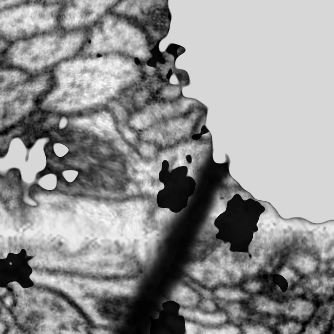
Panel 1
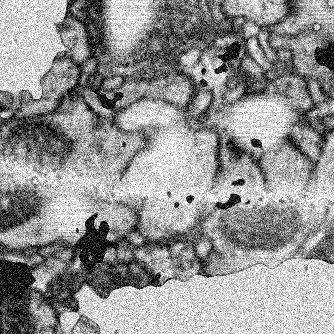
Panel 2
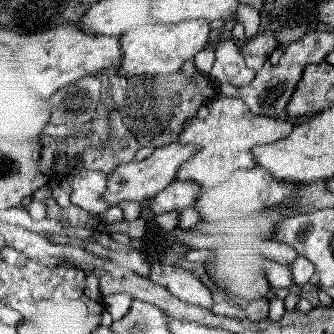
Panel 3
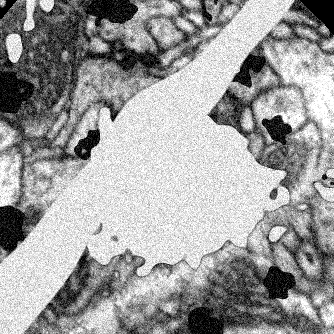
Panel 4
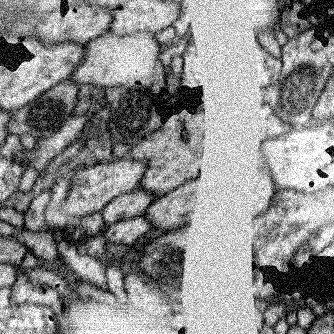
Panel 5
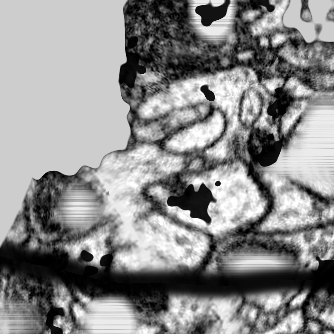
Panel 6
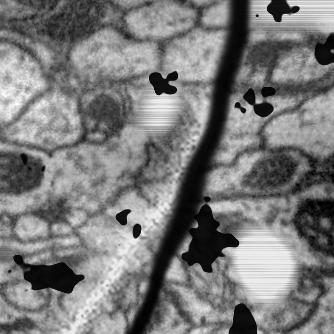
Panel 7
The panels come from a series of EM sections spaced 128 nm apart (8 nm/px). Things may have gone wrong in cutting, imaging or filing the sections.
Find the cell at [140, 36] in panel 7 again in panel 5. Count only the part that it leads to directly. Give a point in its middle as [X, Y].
[80, 24]

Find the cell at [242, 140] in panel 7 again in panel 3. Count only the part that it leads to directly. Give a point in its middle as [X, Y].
[226, 139]

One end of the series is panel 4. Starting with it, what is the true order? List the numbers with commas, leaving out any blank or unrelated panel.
4, 2, 6, 1, 5, 3, 7

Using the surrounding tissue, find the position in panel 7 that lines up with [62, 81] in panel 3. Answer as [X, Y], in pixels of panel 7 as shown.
[83, 95]

